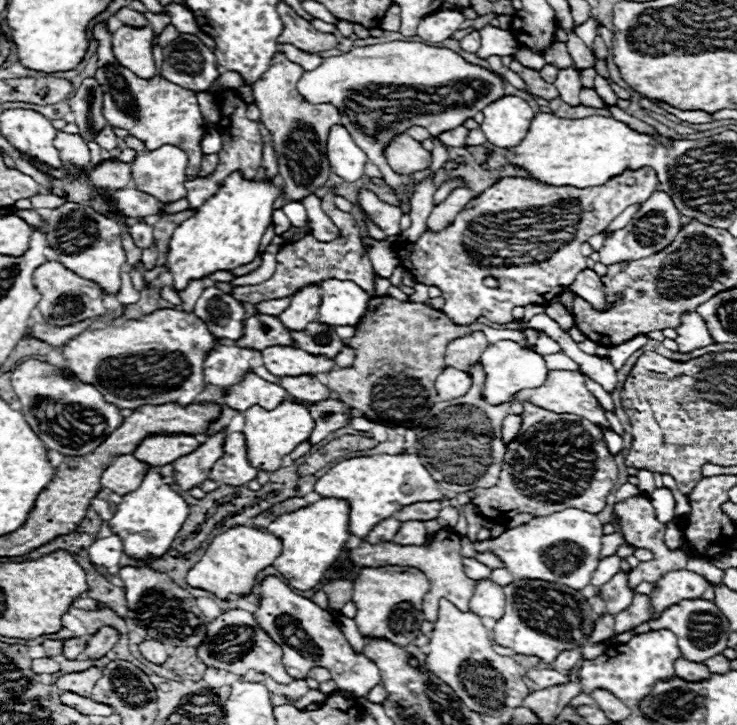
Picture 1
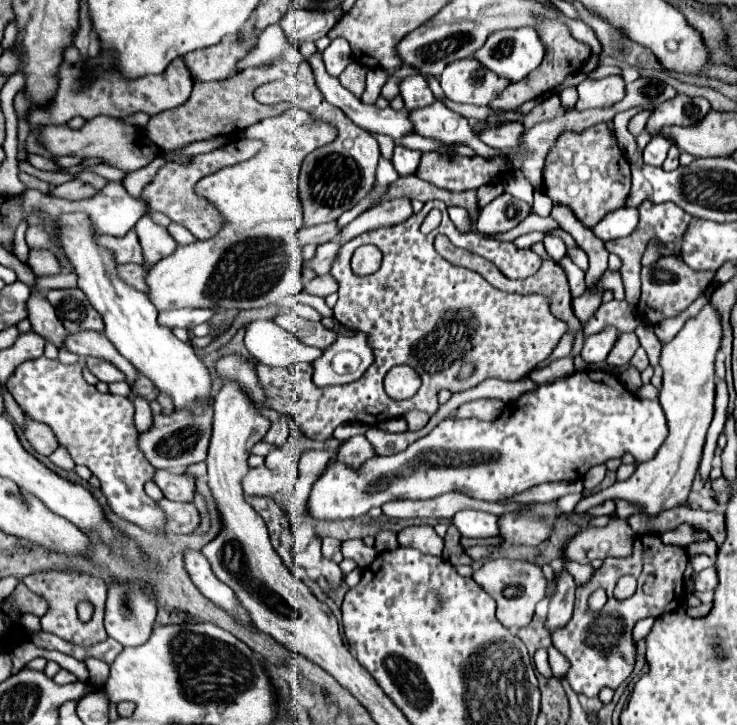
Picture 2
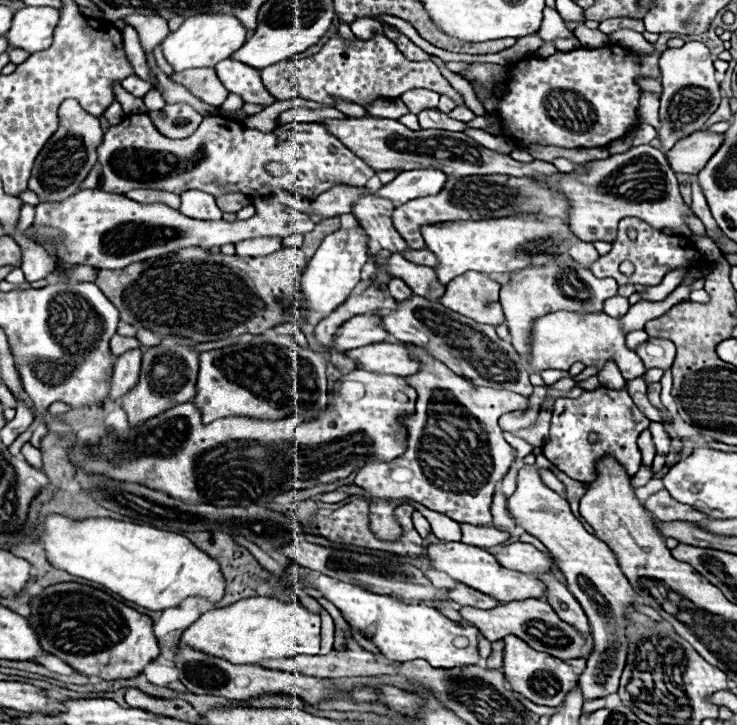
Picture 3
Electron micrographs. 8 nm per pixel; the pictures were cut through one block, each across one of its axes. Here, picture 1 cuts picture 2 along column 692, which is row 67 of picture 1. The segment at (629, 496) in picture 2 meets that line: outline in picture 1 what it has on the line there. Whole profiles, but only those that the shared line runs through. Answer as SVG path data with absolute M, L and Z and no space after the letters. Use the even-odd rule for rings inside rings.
M398 40L324 58L318 68L302 74L296 88L310 104L330 102L338 108L342 126L350 132L352 140L364 150L368 160L380 168L384 182L400 190L398 198L404 214L410 212L410 200L402 176L396 174L382 156L384 144L410 126L426 126L432 136L440 136L442 132L462 126L468 118L474 118L474 114L492 104L492 100L506 96L502 80L496 74L464 62L456 52L432 48L422 42ZM366 86L394 86L394 92L378 96L378 100L362 100L362 88Z

